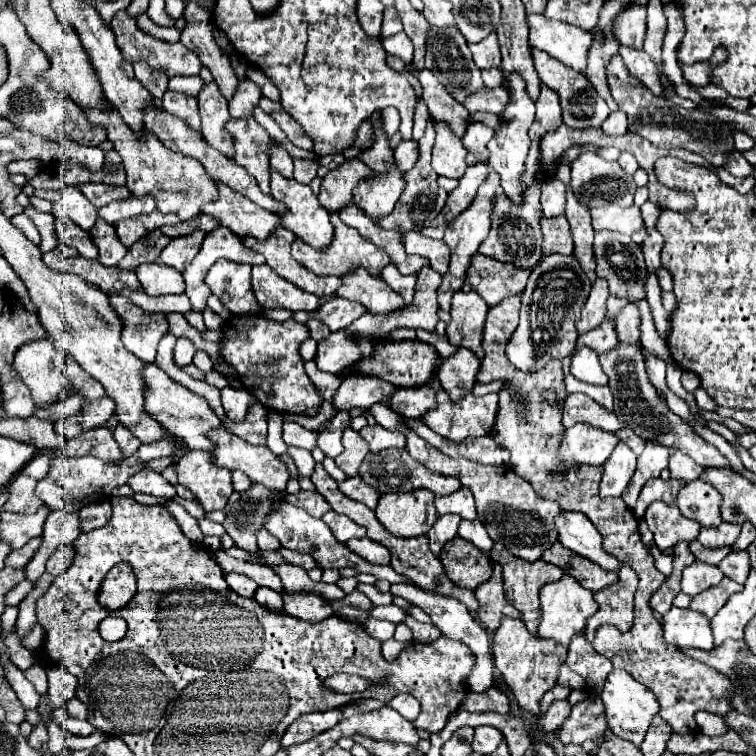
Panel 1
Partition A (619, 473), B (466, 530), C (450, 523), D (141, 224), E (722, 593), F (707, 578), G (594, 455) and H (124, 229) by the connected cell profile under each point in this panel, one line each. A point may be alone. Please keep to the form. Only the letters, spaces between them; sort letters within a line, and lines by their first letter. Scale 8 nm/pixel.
A
B
C
D H
E
F
G

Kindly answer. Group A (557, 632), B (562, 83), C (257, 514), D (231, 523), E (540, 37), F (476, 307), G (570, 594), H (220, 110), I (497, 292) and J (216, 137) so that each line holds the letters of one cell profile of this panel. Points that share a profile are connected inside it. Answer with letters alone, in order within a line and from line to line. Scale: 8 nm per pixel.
A G
B
C D
E
F
H J
I

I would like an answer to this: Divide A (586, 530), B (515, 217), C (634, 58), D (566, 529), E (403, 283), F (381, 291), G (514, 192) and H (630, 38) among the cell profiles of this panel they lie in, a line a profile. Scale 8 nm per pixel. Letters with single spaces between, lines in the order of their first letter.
A D
B
C
E
F
G
H

